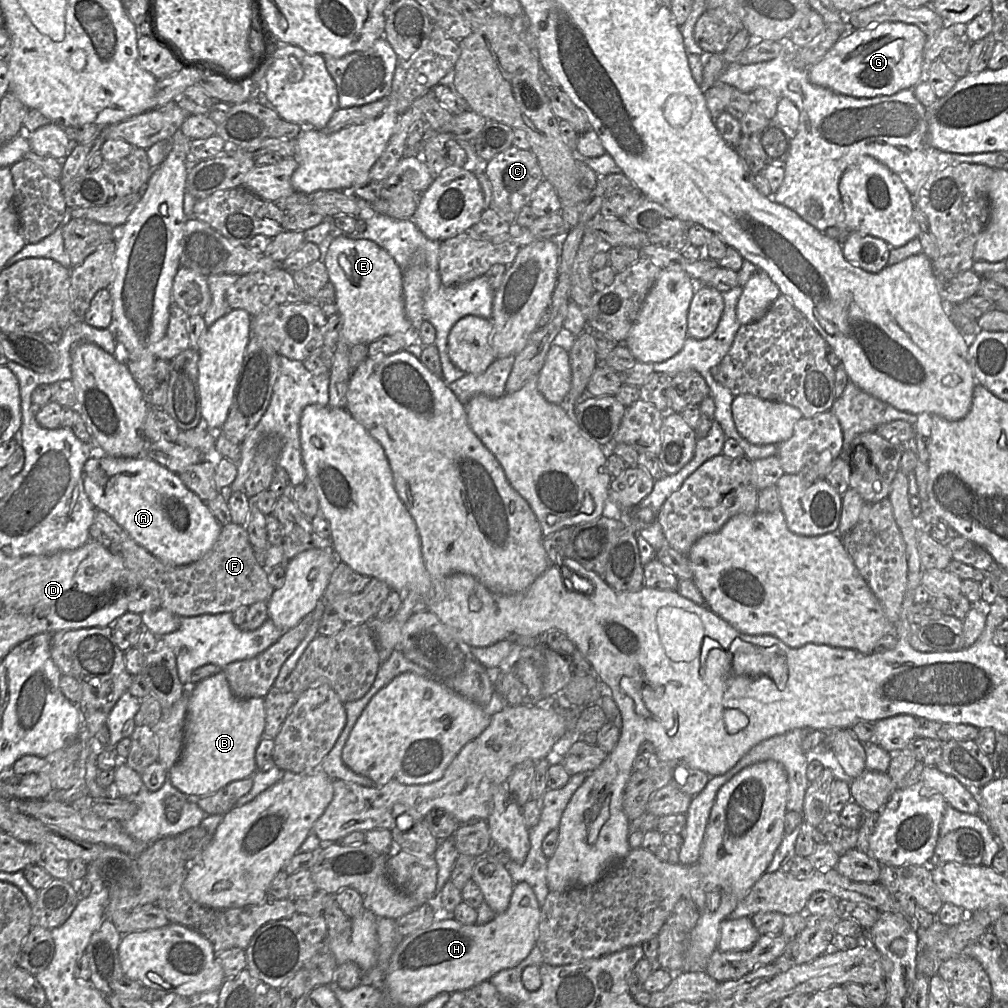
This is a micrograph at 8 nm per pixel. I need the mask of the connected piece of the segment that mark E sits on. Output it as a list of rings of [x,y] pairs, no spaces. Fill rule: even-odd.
[[[338,234],[323,262],[335,287],[337,312],[342,318],[341,340],[349,347],[369,343],[385,335],[406,333],[411,324],[404,311],[403,270],[394,258],[375,242]]]

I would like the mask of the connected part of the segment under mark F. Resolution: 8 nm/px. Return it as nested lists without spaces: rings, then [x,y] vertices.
[[[95,510],[89,535],[90,540],[100,543],[123,559],[125,566],[136,577],[139,588],[156,591],[161,599],[161,608],[169,610],[180,618],[202,614],[232,613],[241,606],[250,606],[260,601],[268,602],[275,590],[268,581],[268,570],[258,562],[258,554],[249,541],[246,529],[240,524],[230,523],[224,526],[218,540],[207,554],[193,563],[182,566],[167,564],[152,555],[136,543],[109,514],[102,510]]]

